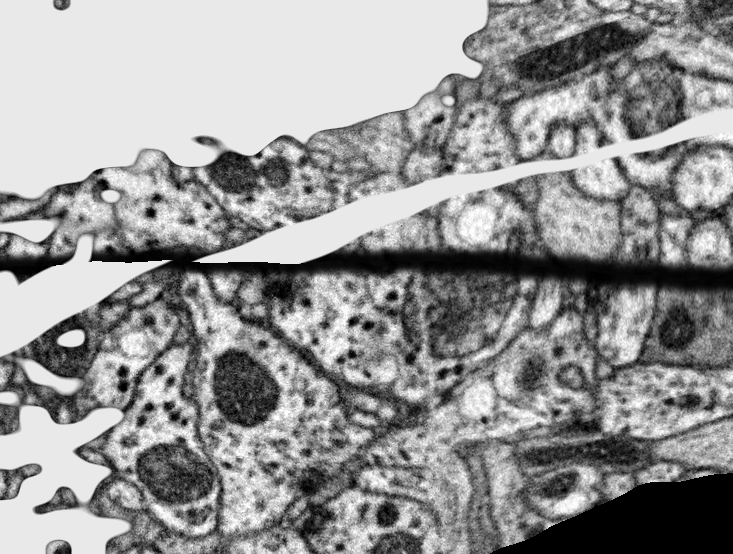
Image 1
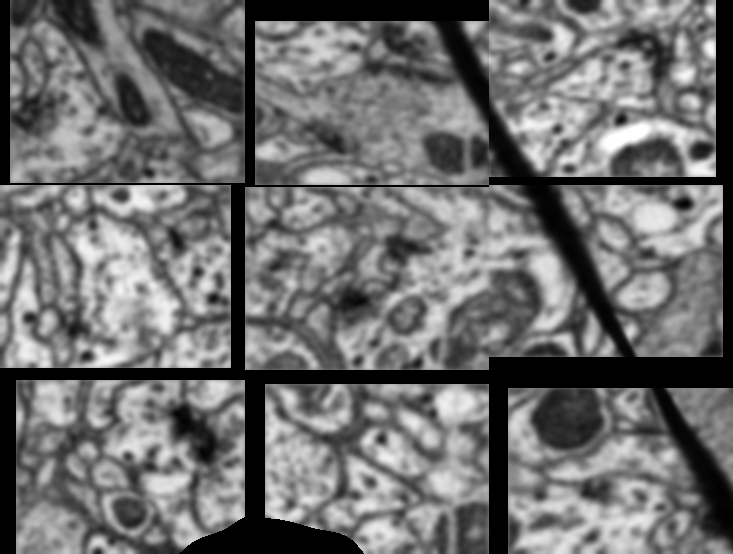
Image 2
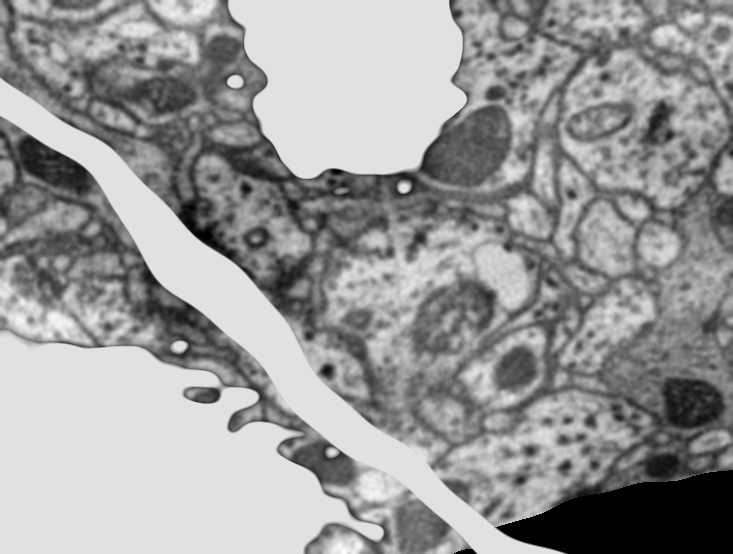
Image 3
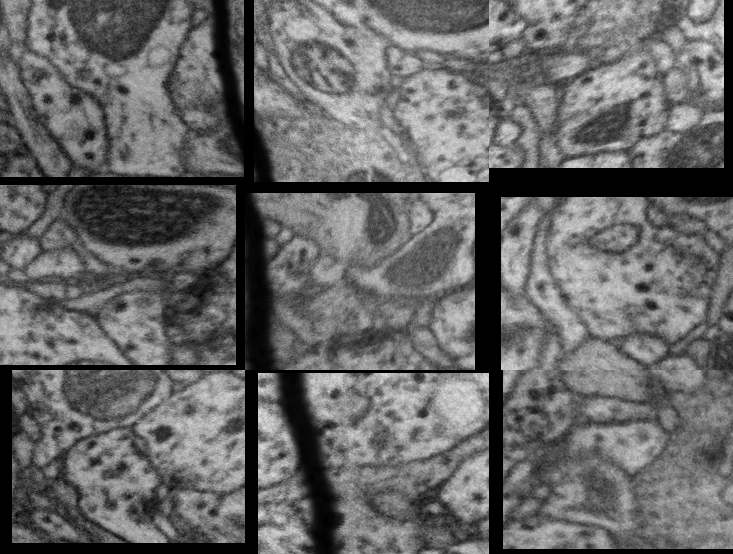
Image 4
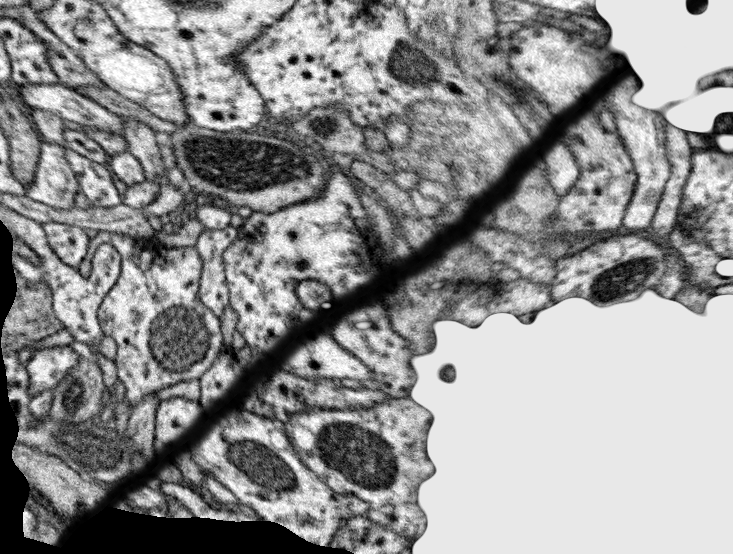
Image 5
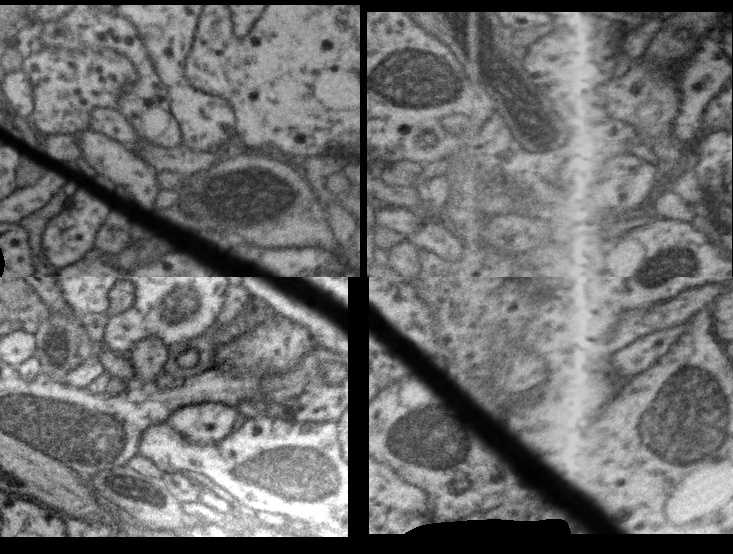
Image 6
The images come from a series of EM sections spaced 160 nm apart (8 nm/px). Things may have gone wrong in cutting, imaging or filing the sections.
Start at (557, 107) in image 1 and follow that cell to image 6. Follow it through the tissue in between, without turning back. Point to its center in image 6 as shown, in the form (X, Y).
(722, 155)

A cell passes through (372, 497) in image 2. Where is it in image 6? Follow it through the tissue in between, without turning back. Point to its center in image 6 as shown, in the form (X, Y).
(295, 470)

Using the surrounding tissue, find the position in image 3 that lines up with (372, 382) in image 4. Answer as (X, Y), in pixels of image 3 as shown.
(424, 262)

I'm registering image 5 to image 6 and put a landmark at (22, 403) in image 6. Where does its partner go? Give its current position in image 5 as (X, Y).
(33, 413)

